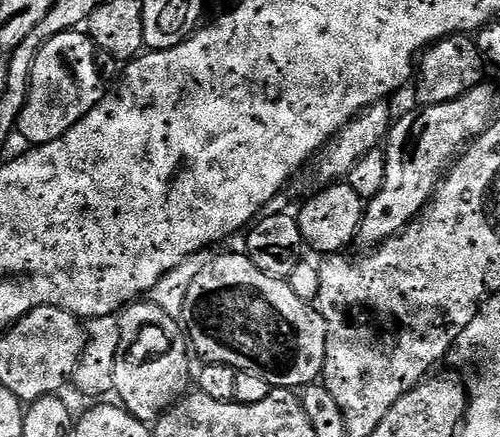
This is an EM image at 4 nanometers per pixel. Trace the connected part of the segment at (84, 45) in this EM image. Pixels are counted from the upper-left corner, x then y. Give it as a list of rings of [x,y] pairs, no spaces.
[[[78,29],[60,33],[42,46],[32,65],[30,92],[26,95],[26,104],[16,128],[17,134],[27,139],[27,144],[56,141],[101,101],[104,84],[98,75],[95,50],[89,34]]]

